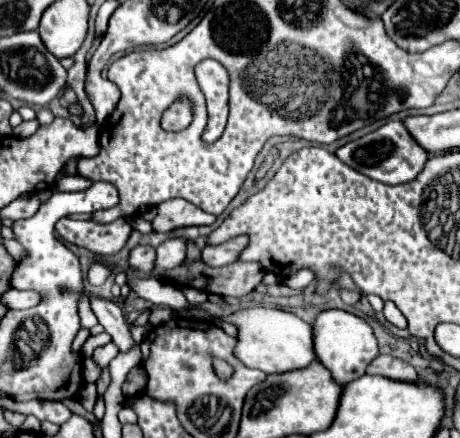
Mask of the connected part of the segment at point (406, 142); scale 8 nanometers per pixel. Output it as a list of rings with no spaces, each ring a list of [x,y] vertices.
[[[390,120],[382,128],[354,142],[344,144],[342,148],[336,150],[336,156],[350,168],[366,174],[372,180],[384,182],[384,184],[404,184],[404,182],[414,180],[422,172],[428,160],[428,152],[410,136],[410,132],[400,120]]]

